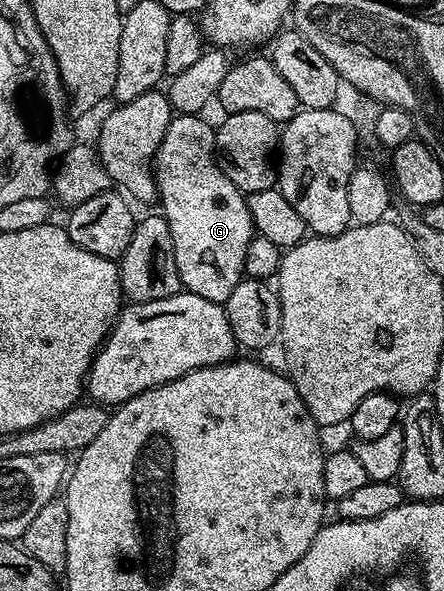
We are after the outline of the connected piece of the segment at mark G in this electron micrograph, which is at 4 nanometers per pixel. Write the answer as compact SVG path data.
M176 114L155 152L153 170L157 199L163 202L161 214L173 237L177 273L184 288L197 297L223 305L239 280L244 278L245 249L251 244L253 228L244 192L226 170L223 172L215 164L212 148L207 148L195 136L195 131L202 127L199 117Z

